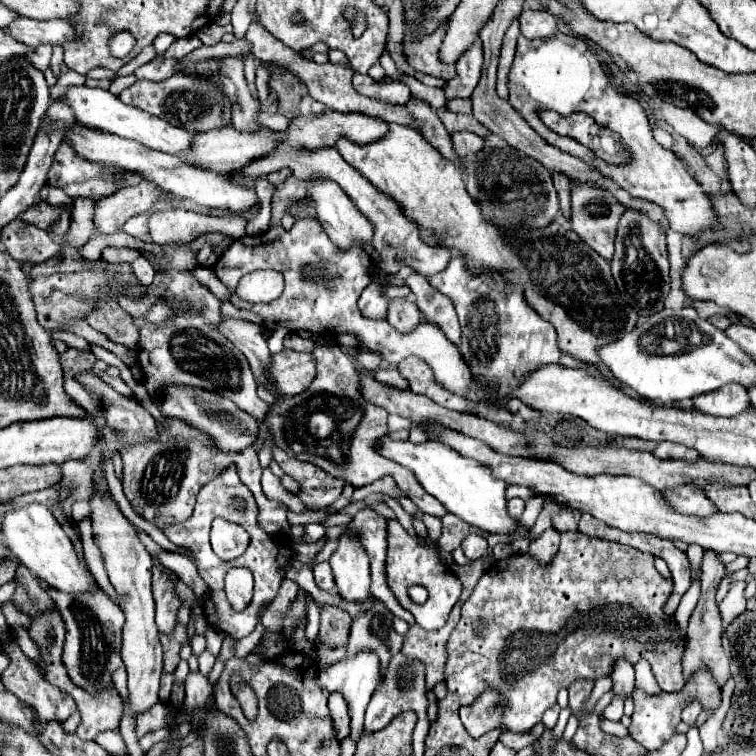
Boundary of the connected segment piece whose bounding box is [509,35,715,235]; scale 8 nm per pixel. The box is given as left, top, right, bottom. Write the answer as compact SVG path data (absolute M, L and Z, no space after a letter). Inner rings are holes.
M521 35L517 39L517 61L513 61L509 73L509 103L547 143L593 165L633 197L661 205L667 211L667 221L671 229L695 235L715 225L715 215L707 193L689 175L687 167L679 161L679 157L671 149L665 149L655 141L649 117L641 103L635 97L619 91L611 83L611 77L605 73L595 55L587 49L587 43L583 39L577 37L525 39ZM539 111L559 111L559 113L585 111L601 127L619 133L623 145L629 151L629 161L621 165L605 163L593 151L587 151L587 147L581 145L579 141L557 135L555 131L547 129L539 119Z

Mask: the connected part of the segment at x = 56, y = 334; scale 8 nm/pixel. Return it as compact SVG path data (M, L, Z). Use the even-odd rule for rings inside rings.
M53 331L51 335L53 335L53 339L61 339L61 341L65 341L65 343L67 343L69 347L73 347L73 349L79 349L79 351L83 351L83 349L91 349L91 345L89 345L85 339L77 337L77 335L63 333L63 331Z

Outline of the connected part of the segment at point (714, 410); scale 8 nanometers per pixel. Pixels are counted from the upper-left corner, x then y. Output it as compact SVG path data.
M727 383L721 389L697 395L693 399L693 407L701 413L717 415L717 417L733 417L749 407L747 389L739 383Z

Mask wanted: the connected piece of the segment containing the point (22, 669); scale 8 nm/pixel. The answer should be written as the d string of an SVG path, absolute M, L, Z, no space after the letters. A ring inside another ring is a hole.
M5 637L3 643L1 643L1 649L11 657L9 667L7 667L7 669L3 671L3 675L1 675L5 687L7 687L11 693L15 693L21 701L25 701L27 705L31 705L31 707L37 711L39 719L43 719L43 721L61 721L61 723L63 723L65 719L69 719L69 717L77 711L77 705L75 705L75 701L71 699L71 695L65 695L65 691L61 691L59 687L47 683L47 681L41 677L39 667L37 667L29 657L23 655L23 651L21 651L19 645L13 641L13 637Z

